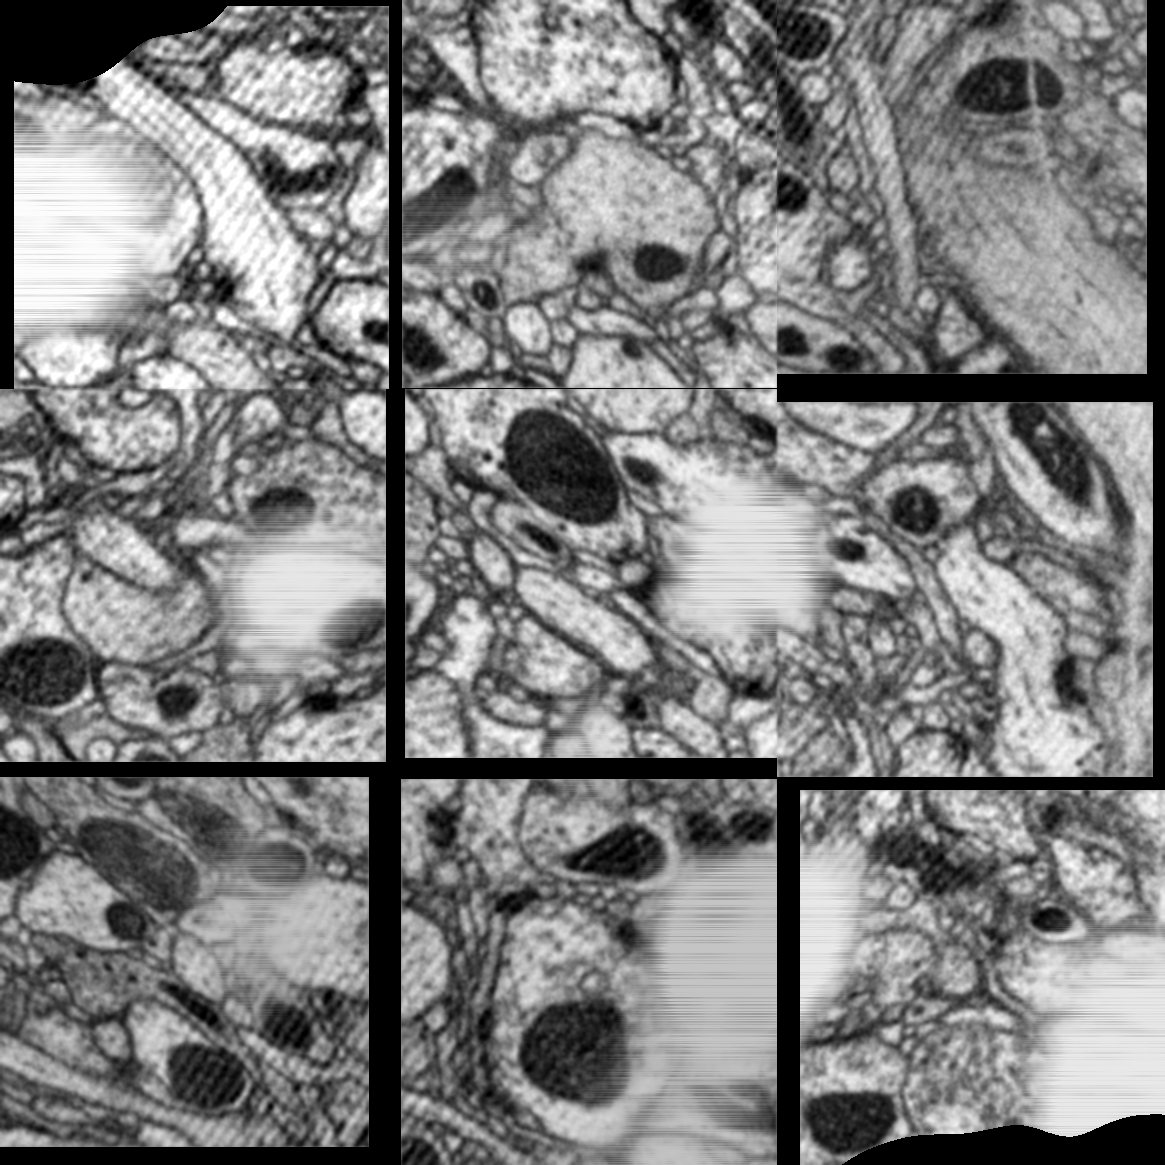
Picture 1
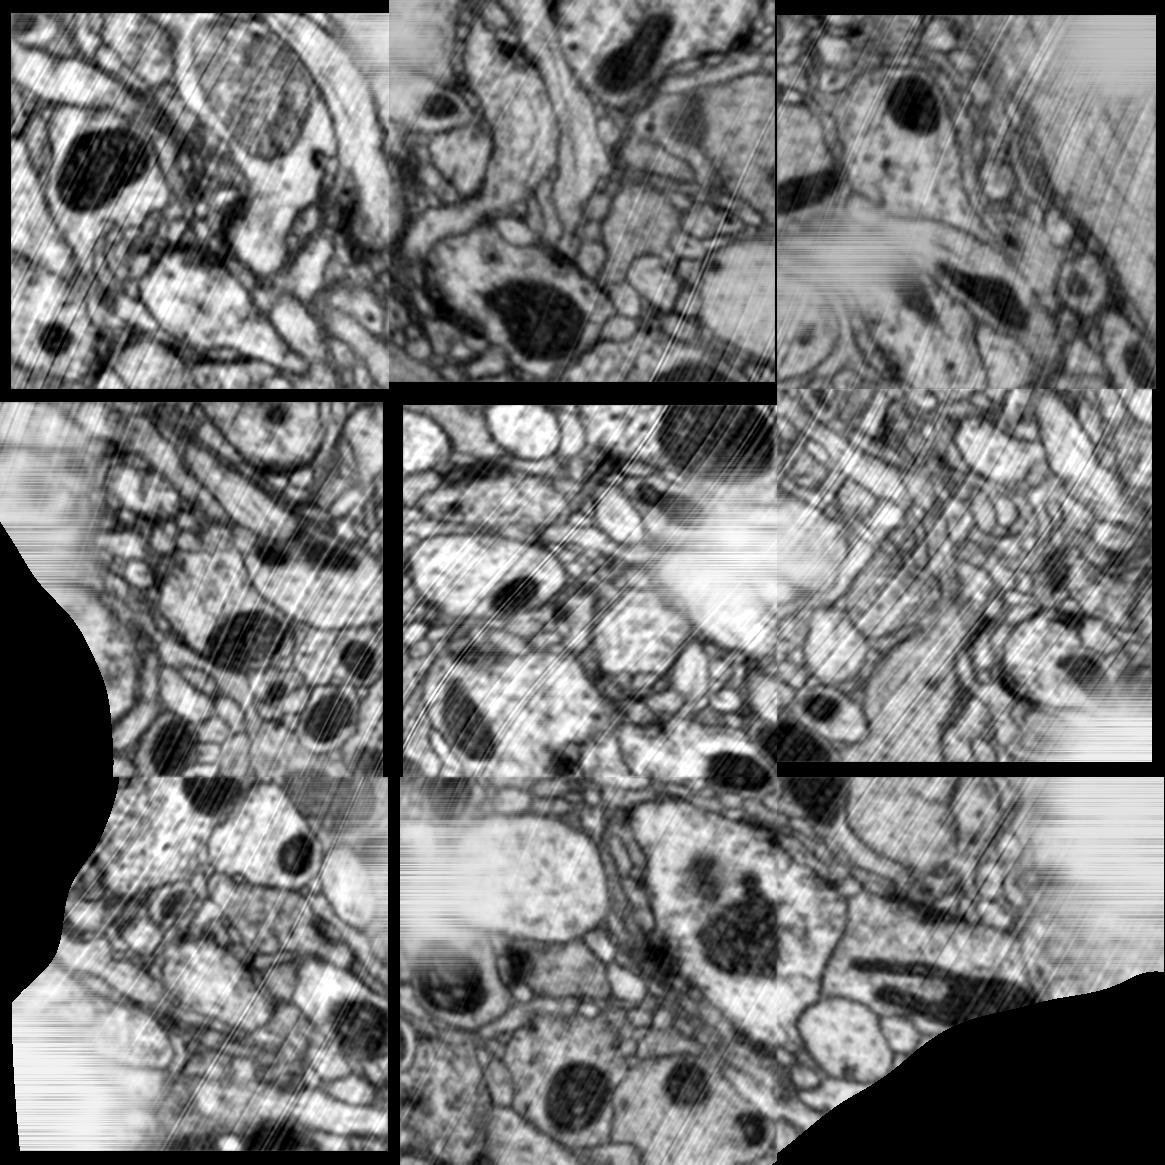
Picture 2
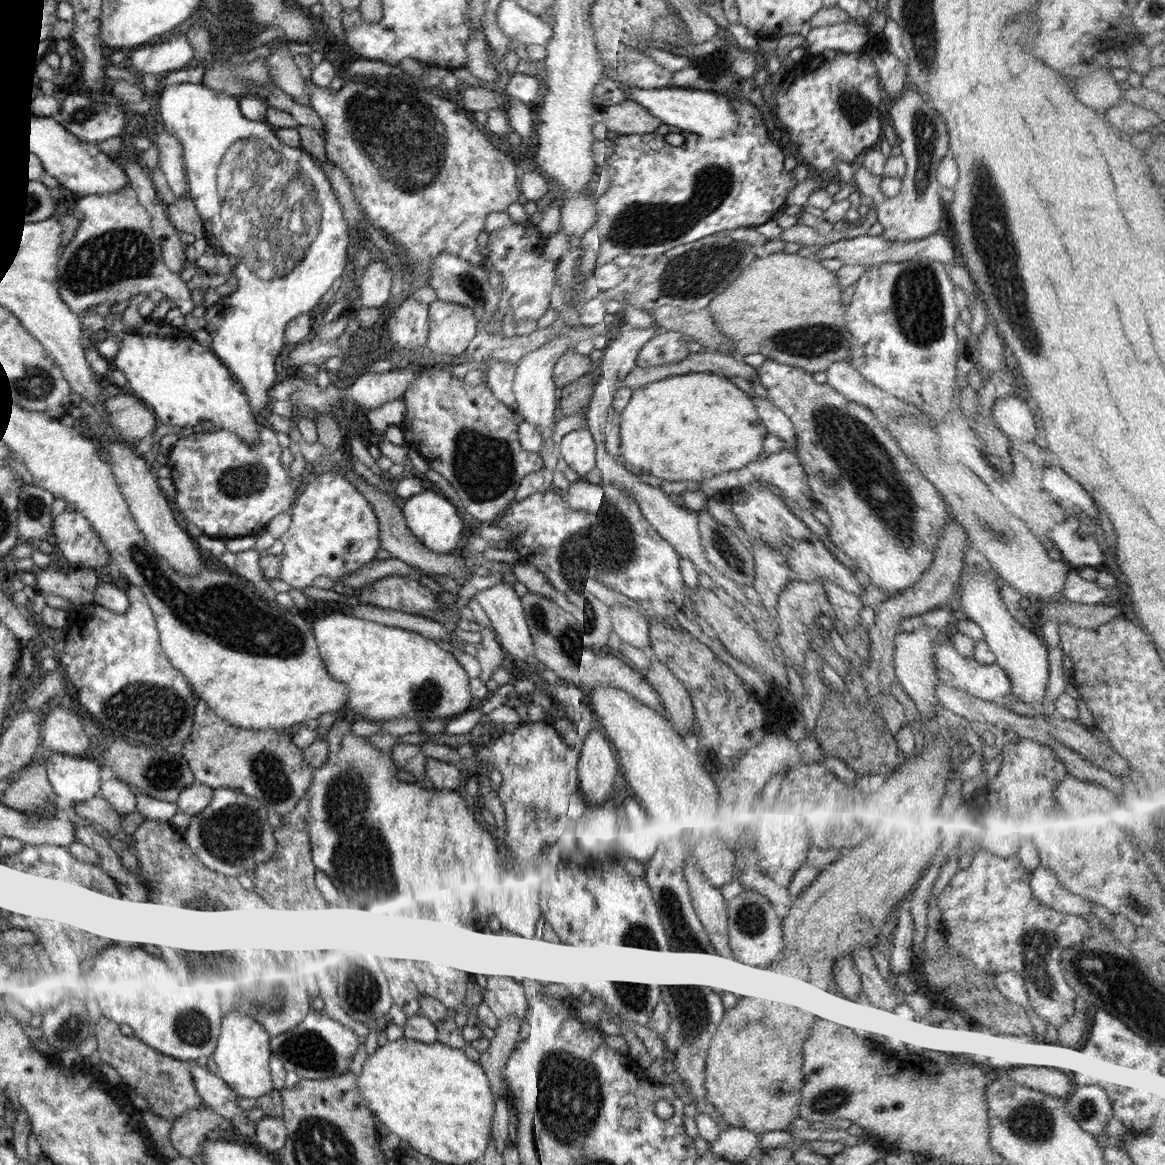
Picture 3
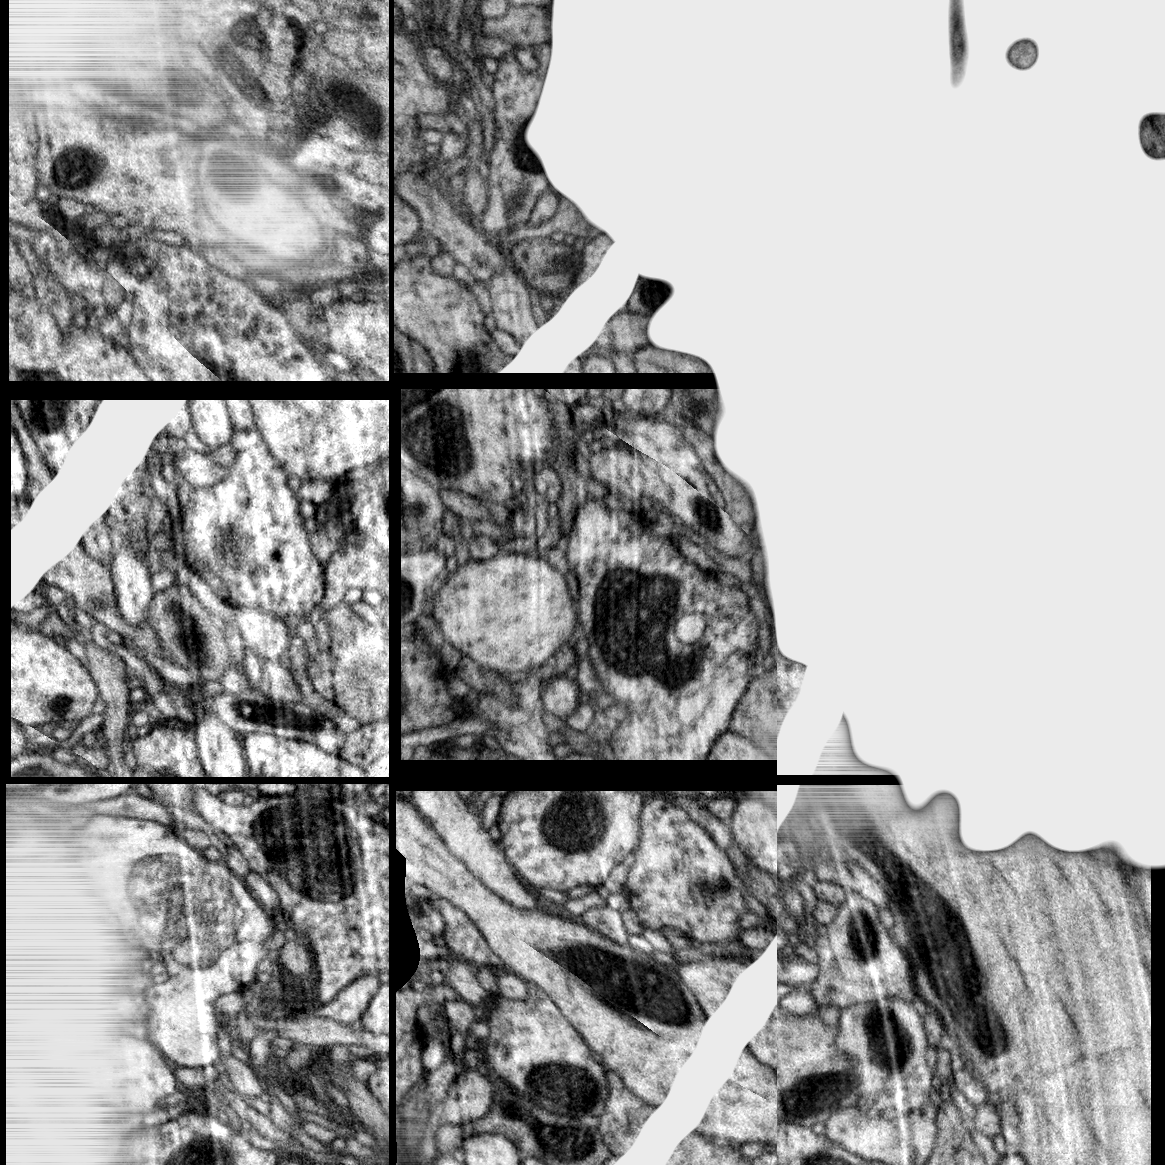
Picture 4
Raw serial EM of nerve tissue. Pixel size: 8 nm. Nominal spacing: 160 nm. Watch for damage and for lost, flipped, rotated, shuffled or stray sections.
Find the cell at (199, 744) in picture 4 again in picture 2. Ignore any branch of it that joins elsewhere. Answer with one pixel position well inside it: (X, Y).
(688, 675)

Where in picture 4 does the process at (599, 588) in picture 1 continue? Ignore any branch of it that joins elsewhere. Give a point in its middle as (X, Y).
(263, 632)

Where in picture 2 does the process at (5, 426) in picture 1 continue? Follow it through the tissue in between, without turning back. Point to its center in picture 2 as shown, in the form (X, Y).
(153, 370)

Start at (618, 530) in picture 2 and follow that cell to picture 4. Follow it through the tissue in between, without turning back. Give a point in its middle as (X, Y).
(132, 580)

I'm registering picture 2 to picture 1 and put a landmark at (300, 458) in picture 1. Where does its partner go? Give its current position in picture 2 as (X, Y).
(452, 467)

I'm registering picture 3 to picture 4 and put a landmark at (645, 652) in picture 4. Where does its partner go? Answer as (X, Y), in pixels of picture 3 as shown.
(584, 1137)

